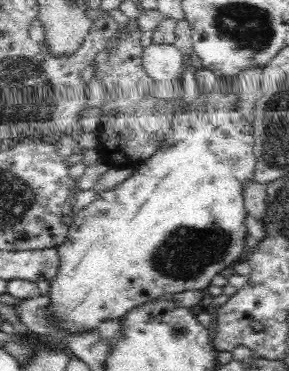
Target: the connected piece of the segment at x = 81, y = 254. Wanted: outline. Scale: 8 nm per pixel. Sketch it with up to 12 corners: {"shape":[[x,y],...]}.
{"shape":[[198,68],[161,150],[76,211],[48,318],[96,329],[246,252],[253,128]]}

